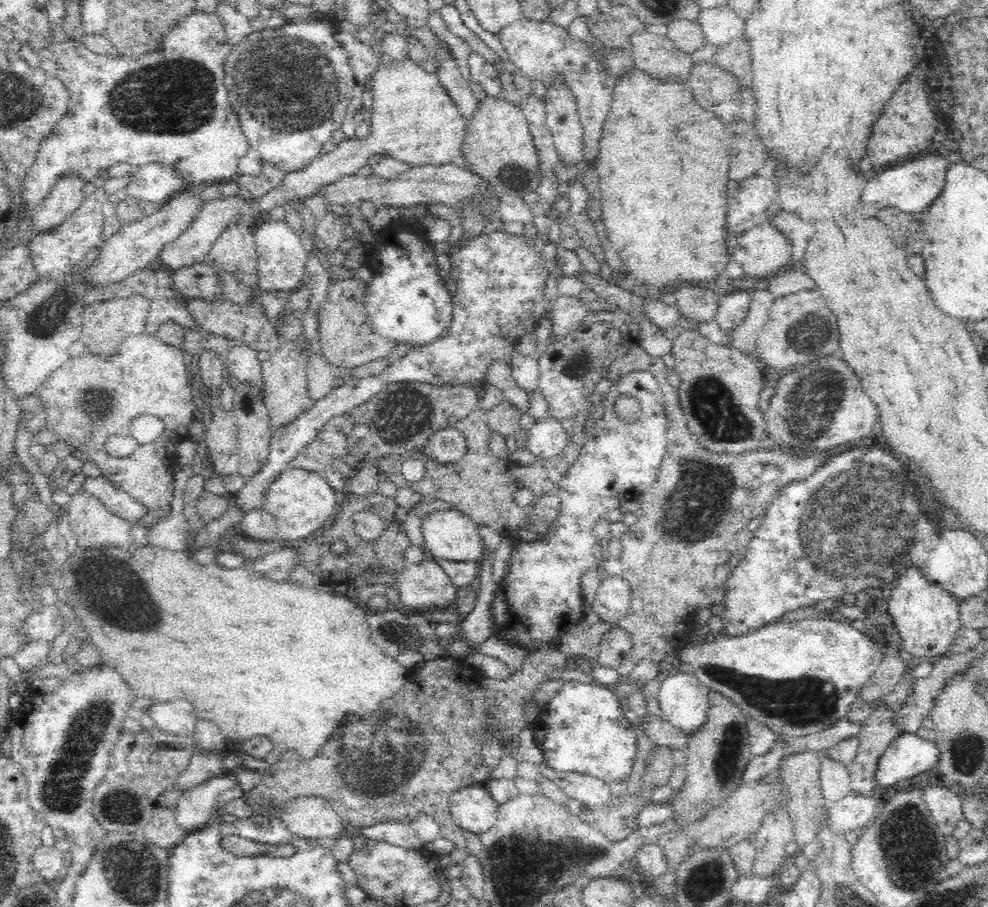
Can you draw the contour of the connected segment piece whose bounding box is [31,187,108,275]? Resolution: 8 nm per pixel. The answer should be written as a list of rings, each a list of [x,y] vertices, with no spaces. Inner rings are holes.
[[[103,187],[96,189],[95,193],[86,195],[82,206],[76,210],[69,218],[54,232],[49,235],[36,236],[33,240],[32,250],[34,262],[37,266],[37,271],[42,275],[52,275],[54,272],[64,272],[81,260],[86,258],[86,254],[94,248],[100,248],[100,244],[104,244],[105,240],[105,216],[102,213],[102,206],[106,204],[108,195],[104,192]]]

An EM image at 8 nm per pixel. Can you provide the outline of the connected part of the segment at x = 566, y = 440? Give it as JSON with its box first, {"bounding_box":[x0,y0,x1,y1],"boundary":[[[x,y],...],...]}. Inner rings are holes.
{"bounding_box":[527,416,571,461],"boundary":[[[547,416],[536,421],[528,436],[527,448],[530,452],[536,457],[551,461],[570,444],[571,430],[564,427],[562,422]]]}

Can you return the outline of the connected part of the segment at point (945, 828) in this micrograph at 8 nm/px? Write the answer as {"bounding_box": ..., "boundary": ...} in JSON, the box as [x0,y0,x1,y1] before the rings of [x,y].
{"bounding_box":[925,783,964,835],"boundary":[[[947,783],[934,784],[927,788],[925,799],[932,816],[944,835],[953,835],[960,820],[964,820],[963,797],[947,789]]]}

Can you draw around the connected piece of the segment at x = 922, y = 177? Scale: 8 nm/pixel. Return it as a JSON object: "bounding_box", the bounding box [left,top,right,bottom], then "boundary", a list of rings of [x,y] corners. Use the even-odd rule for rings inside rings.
{"bounding_box":[856,154,956,217],"boundary":[[[932,154],[932,156],[926,156],[922,160],[884,170],[884,174],[880,174],[874,180],[868,182],[864,194],[860,196],[860,200],[856,204],[856,210],[862,212],[862,214],[868,214],[868,217],[877,216],[876,212],[884,206],[896,206],[896,208],[906,212],[922,213],[942,194],[942,191],[945,191],[949,171],[954,166],[956,164],[950,162],[944,155],[934,156]]]}

